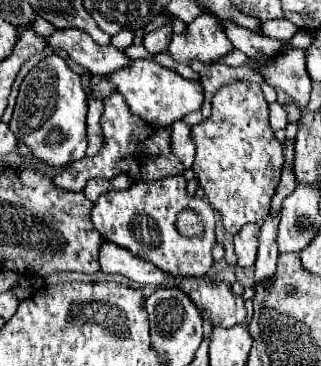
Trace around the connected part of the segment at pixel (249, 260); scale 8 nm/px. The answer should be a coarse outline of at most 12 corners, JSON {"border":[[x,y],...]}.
{"border":[[259,224],[235,234],[237,266],[251,268],[257,256]]}

